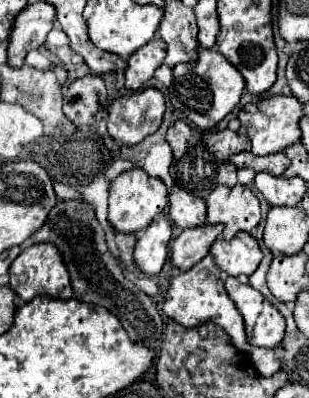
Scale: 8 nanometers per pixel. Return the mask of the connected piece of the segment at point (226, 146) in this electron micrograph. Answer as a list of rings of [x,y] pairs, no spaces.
[[[178,120],[168,128],[166,140],[168,140],[168,144],[172,146],[172,152],[174,152],[170,176],[178,186],[182,186],[182,190],[186,190],[194,196],[206,198],[208,192],[214,190],[216,186],[224,184],[224,186],[232,188],[238,182],[236,180],[236,166],[230,164],[228,158],[246,148],[248,138],[246,138],[244,132],[240,134],[240,132],[232,132],[228,128],[218,130],[218,132],[202,132],[198,128],[188,126],[184,120]]]

